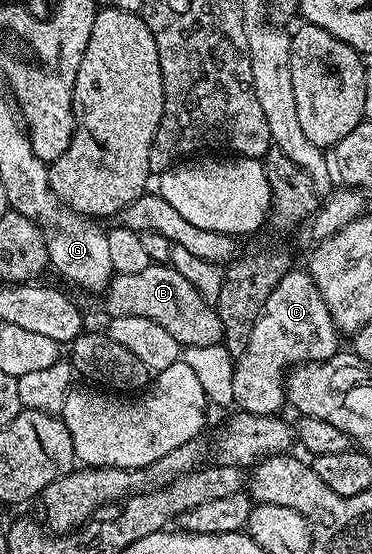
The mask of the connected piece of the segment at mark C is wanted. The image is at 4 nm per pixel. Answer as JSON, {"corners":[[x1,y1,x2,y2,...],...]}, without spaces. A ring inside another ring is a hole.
{"corners":[[290,271,287,275,283,275,283,279,279,279,279,287,275,287,275,291,267,295,267,303,259,319,255,319,255,327,251,331,247,351,243,351,243,355,236,358,233,367,235,385,233,399,236,408,247,413,254,413,257,417,267,417,282,412,281,404,284,406,287,401,285,383,290,370,298,365,326,361,339,351,339,345,337,345,339,330,333,323,331,311,327,311,327,303,323,303,321,292,317,290,317,284,308,272,297,272]]}

